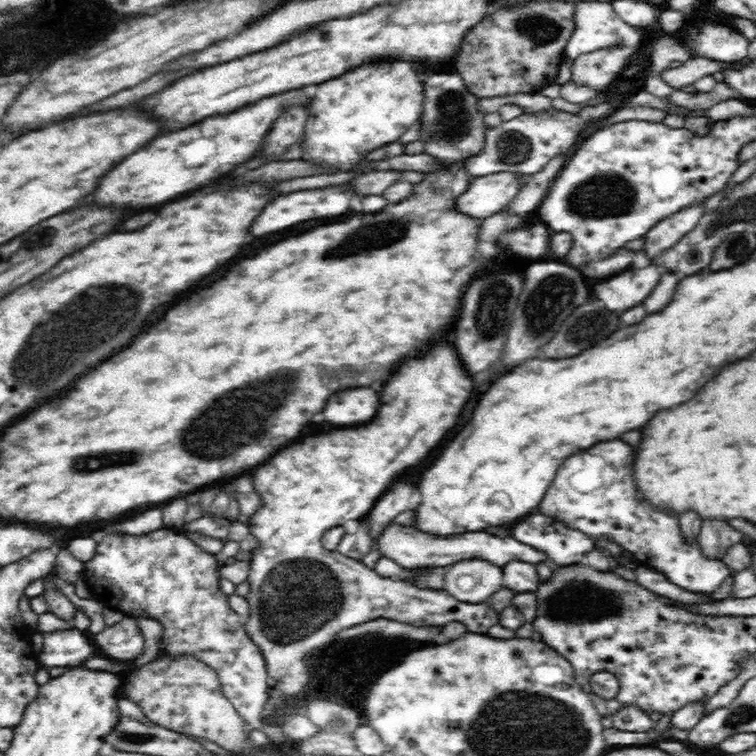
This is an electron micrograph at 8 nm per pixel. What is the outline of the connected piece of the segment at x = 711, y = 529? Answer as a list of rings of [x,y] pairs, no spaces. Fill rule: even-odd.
[[[708,520],[708,524],[702,524],[697,543],[706,558],[721,561],[726,556],[726,550],[740,543],[742,536],[743,534],[730,524],[724,524],[720,520]]]

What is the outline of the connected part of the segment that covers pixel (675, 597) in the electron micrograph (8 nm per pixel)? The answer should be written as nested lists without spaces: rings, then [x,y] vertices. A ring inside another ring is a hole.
[[[638,566],[634,572],[636,572],[636,580],[640,584],[644,584],[644,588],[656,592],[657,595],[668,597],[673,602],[683,602],[683,604],[713,602],[704,593],[690,592],[684,588],[679,588],[676,584],[670,583],[665,574],[648,566]]]

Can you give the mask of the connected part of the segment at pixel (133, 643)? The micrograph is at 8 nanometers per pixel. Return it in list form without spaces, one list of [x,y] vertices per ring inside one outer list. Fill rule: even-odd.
[[[132,616],[106,626],[101,632],[90,636],[98,654],[116,662],[133,661],[145,649],[145,638]]]

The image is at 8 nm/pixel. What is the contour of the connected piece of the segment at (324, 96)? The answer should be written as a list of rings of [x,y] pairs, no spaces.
[[[406,60],[366,62],[316,88],[304,134],[302,159],[328,169],[348,170],[366,152],[396,142],[423,113],[424,86],[418,80],[418,64]]]

